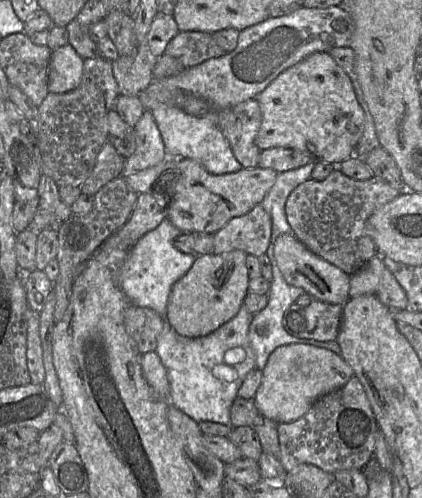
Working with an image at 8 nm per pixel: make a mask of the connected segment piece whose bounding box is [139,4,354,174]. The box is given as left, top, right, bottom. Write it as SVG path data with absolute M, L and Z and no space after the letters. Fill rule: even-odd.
M342 4L327 8L301 7L283 16L267 18L240 31L236 48L231 52L226 52L221 57L208 59L191 68L184 68L182 72L174 76L153 79L147 88L139 93L139 97L144 108L149 110L155 119L167 157L194 159L212 174L226 174L244 169L234 156L228 140L219 128L215 113L189 113L183 108L185 100L188 100L188 98L201 99L212 109L220 110L255 98L281 72L302 61L307 56L316 52L329 52L336 47L350 46L353 31L353 20Z

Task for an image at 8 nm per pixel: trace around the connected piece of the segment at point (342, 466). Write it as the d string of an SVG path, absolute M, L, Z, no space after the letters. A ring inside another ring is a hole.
M354 376L342 388L316 400L300 419L279 423L277 430L280 462L286 472L301 464L311 464L334 475L341 470L365 467L374 455L378 426L365 390L359 379Z

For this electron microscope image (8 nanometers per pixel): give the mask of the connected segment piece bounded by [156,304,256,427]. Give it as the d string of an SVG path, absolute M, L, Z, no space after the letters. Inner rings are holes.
M242 304L235 317L200 337L182 336L164 320L156 352L167 370L170 404L198 423L212 421L231 427L231 406L245 377L256 365L255 353L248 339L254 315Z

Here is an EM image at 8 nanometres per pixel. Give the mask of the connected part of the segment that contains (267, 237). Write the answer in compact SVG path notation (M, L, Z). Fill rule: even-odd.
M262 204L248 213L232 218L213 234L213 253L242 250L248 255L261 256L271 243L272 219Z

